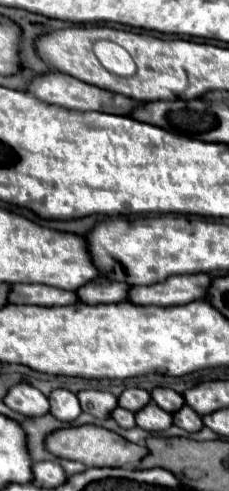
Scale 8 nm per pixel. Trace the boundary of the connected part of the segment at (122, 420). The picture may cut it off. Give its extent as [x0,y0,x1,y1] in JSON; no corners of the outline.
[112,407,136,427]

